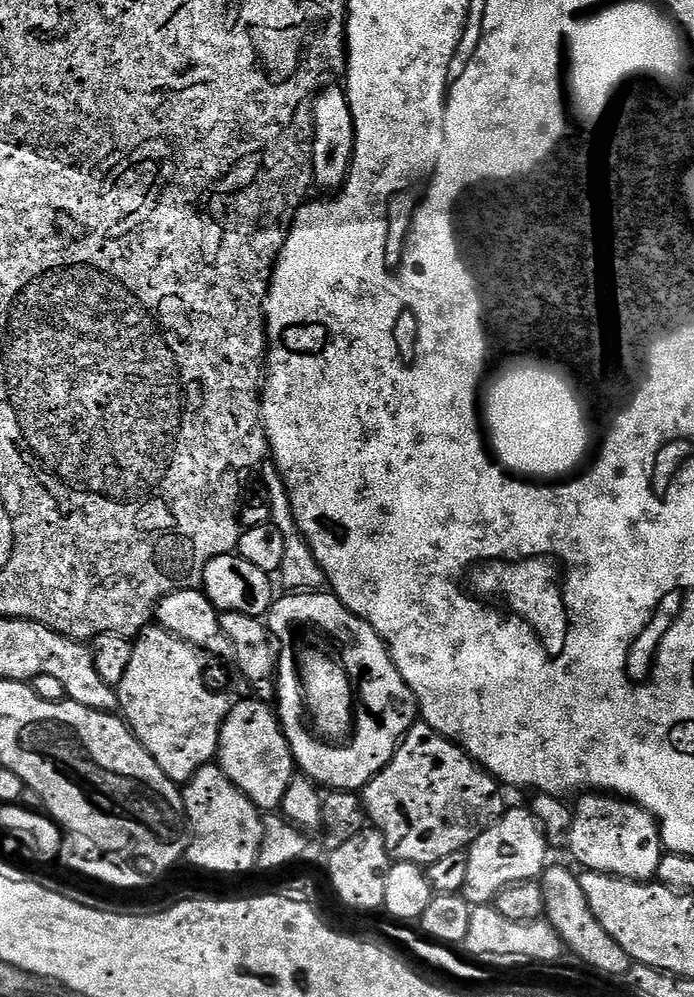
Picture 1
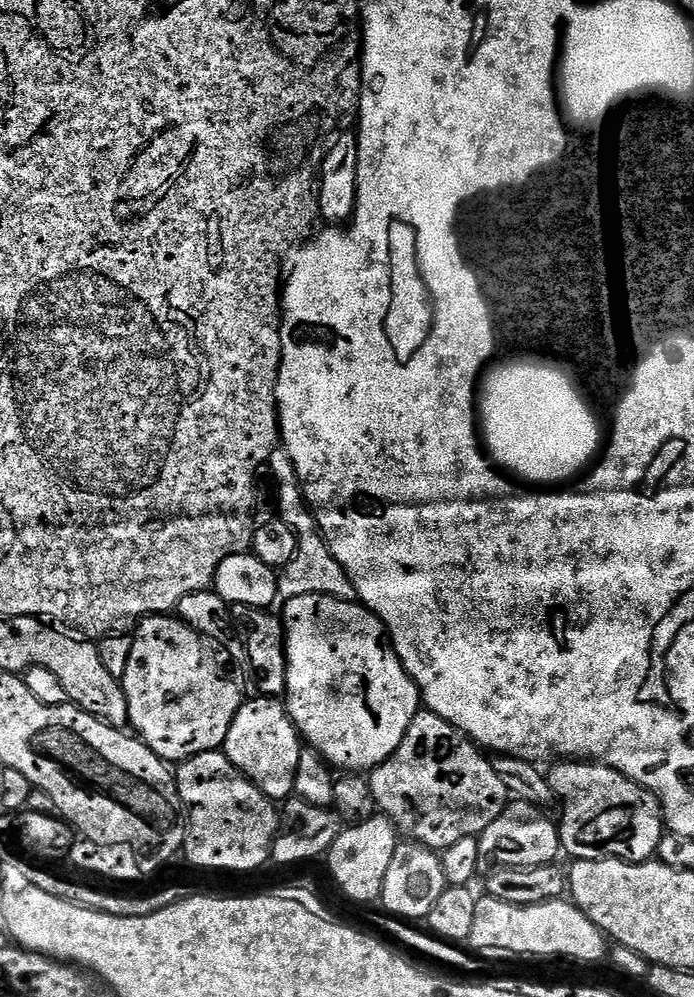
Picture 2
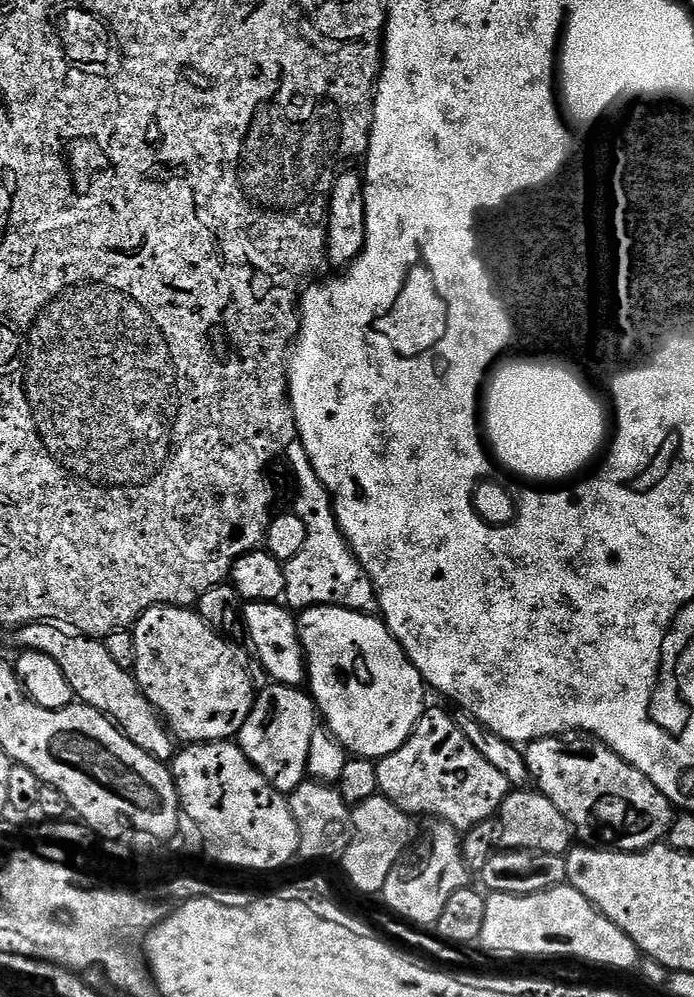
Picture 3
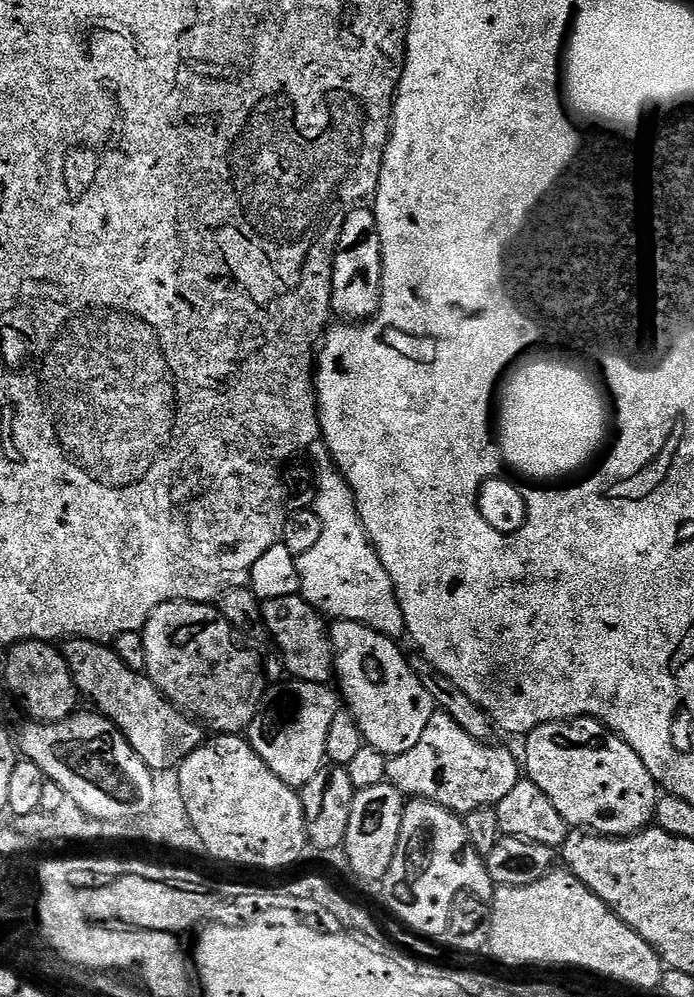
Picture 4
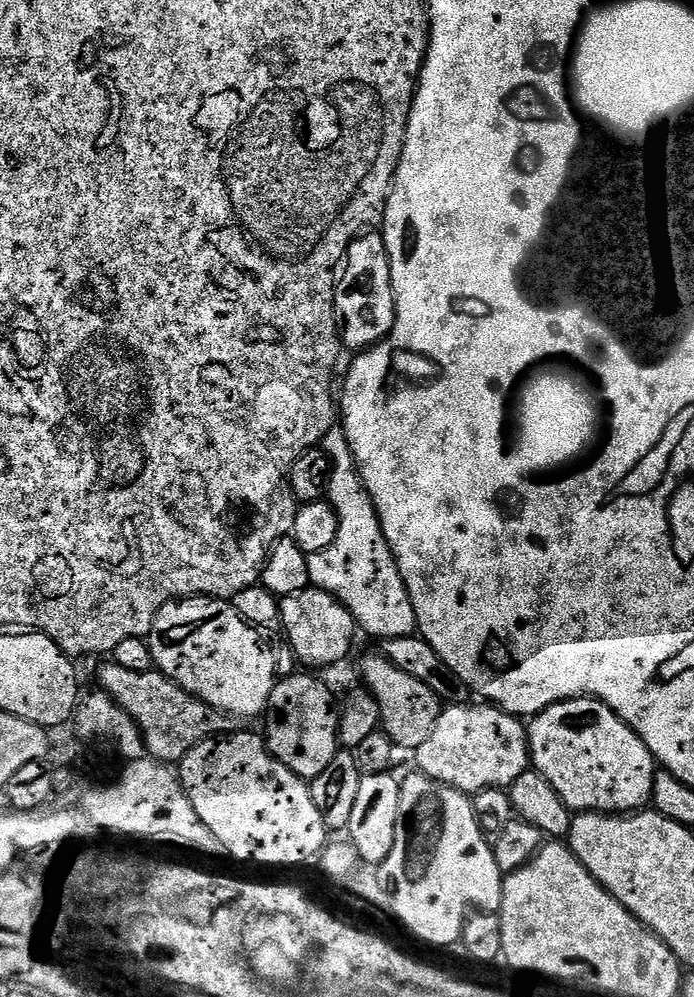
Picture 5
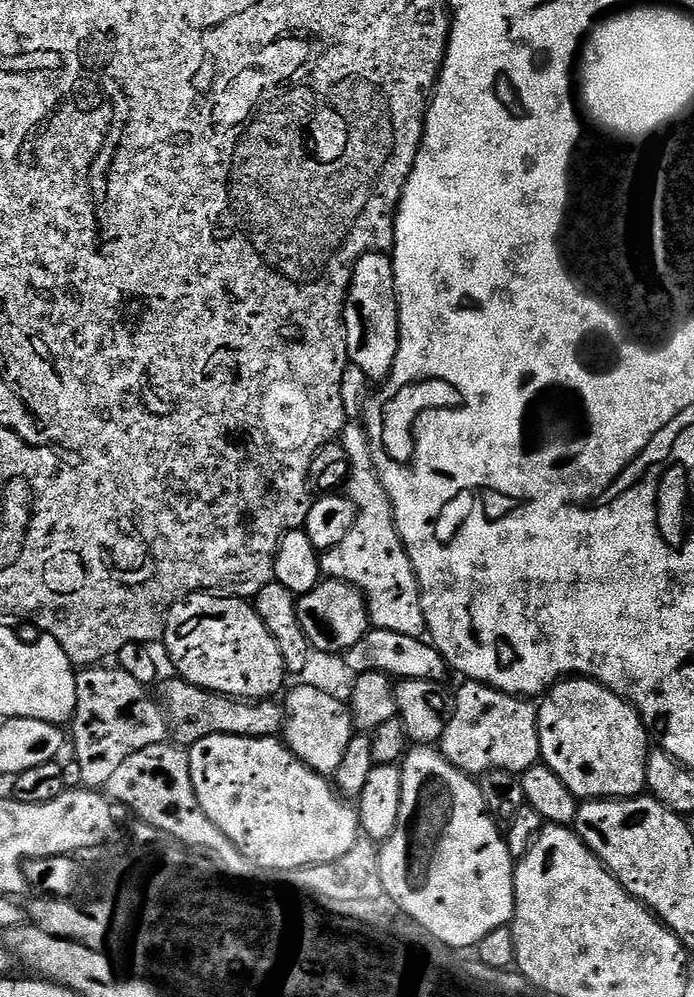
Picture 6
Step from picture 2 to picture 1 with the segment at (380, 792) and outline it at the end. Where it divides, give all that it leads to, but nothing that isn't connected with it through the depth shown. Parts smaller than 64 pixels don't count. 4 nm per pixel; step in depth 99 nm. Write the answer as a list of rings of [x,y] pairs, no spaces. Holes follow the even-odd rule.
[[[417,722],[379,774],[362,790],[364,810],[371,827],[382,834],[389,853],[397,861],[427,866],[445,854],[463,852],[506,811],[501,785],[495,776],[484,771],[453,740],[447,740],[428,724]]]

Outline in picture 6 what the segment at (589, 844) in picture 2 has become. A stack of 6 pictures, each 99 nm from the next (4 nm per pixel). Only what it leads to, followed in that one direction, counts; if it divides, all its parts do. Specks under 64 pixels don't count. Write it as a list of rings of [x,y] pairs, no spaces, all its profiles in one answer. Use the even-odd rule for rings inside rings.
[[[564,678],[552,685],[539,701],[538,738],[540,760],[581,801],[585,800],[629,800],[647,789],[646,762],[650,751],[650,733],[636,708],[617,692],[611,692],[604,684],[587,678]]]

